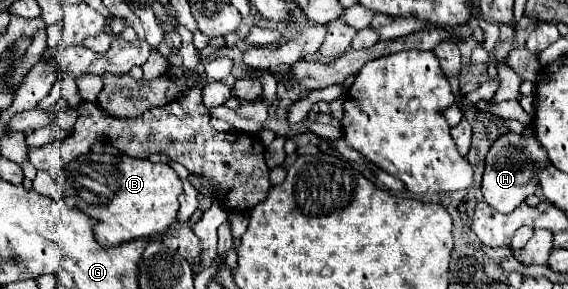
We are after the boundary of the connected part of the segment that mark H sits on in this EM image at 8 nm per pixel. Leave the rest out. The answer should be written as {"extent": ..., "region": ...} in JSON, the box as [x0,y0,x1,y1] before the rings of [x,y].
{"extent":[482,130,550,214],"region":[[[506,130],[498,136],[498,140],[492,142],[486,154],[486,168],[482,176],[484,200],[502,214],[514,212],[514,208],[518,208],[530,194],[538,190],[538,168],[546,168],[546,164],[550,164],[550,160],[534,134],[526,138],[524,134]]]}

